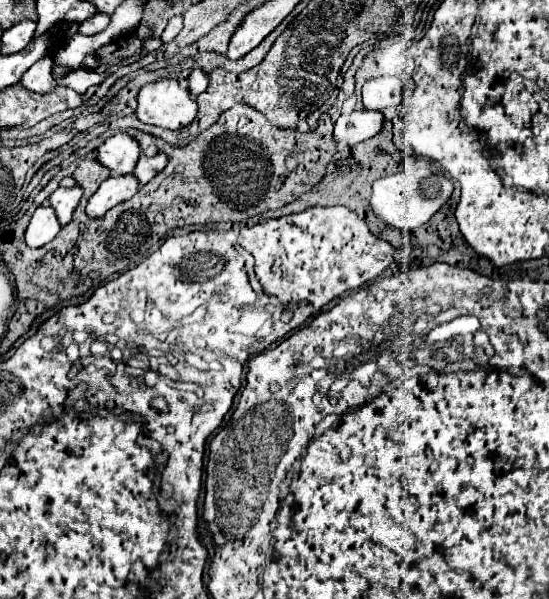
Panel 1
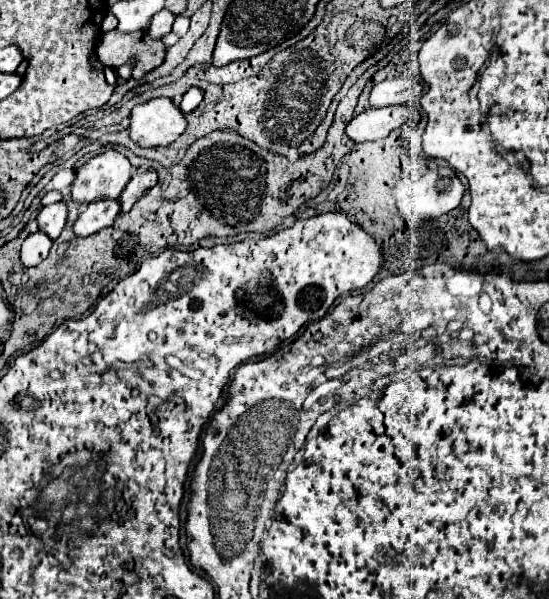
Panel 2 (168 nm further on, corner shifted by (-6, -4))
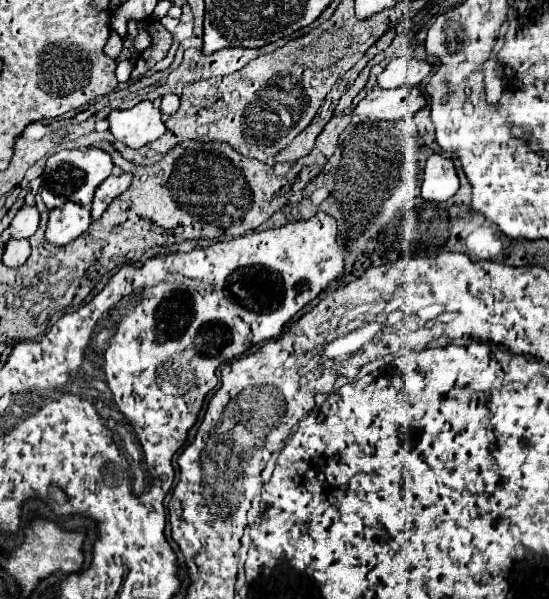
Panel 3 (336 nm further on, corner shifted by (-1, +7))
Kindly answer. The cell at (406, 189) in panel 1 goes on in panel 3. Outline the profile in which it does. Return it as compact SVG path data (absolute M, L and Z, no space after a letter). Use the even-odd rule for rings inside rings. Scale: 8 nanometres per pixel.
M434 153L426 161L424 183L422 183L422 199L424 201L448 201L460 187L456 169L452 159Z

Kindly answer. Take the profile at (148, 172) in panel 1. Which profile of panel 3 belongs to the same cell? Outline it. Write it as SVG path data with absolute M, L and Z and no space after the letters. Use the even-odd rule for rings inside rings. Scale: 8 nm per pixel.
M122 173L122 175L118 175L118 177L108 177L108 179L104 179L104 181L98 185L98 189L96 189L96 193L94 193L92 209L90 209L92 221L96 221L96 219L102 217L104 209L114 201L114 197L120 195L120 193L124 193L124 189L128 189L130 181L132 181L132 175Z

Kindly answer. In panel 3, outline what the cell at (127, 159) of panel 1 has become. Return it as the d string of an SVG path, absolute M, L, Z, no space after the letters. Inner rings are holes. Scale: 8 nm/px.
M86 147L78 151L58 151L52 157L48 157L44 173L42 173L42 187L40 197L46 205L46 209L56 209L64 205L66 201L74 201L82 207L90 207L92 193L96 191L96 185L104 181L112 171L112 157L96 147Z

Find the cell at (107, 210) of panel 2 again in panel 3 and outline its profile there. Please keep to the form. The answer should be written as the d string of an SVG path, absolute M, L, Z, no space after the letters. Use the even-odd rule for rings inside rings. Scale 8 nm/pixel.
M68 201L60 209L52 209L48 217L48 225L44 231L44 237L54 247L64 247L76 237L80 237L88 227L92 219L88 209Z

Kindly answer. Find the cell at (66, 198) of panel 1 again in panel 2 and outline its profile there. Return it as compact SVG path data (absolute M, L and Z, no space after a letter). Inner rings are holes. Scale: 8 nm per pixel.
M55 202L55 204L49 204L49 206L43 206L37 220L39 220L39 228L49 232L49 236L57 238L61 234L61 230L65 228L65 222L67 222L67 204L65 202Z

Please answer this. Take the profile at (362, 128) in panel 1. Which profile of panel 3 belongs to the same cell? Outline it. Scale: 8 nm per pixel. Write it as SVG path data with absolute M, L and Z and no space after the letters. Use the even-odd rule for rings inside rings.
M374 87L356 105L354 113L364 115L372 121L398 121L414 117L426 105L426 97L418 87L396 87L380 89Z

